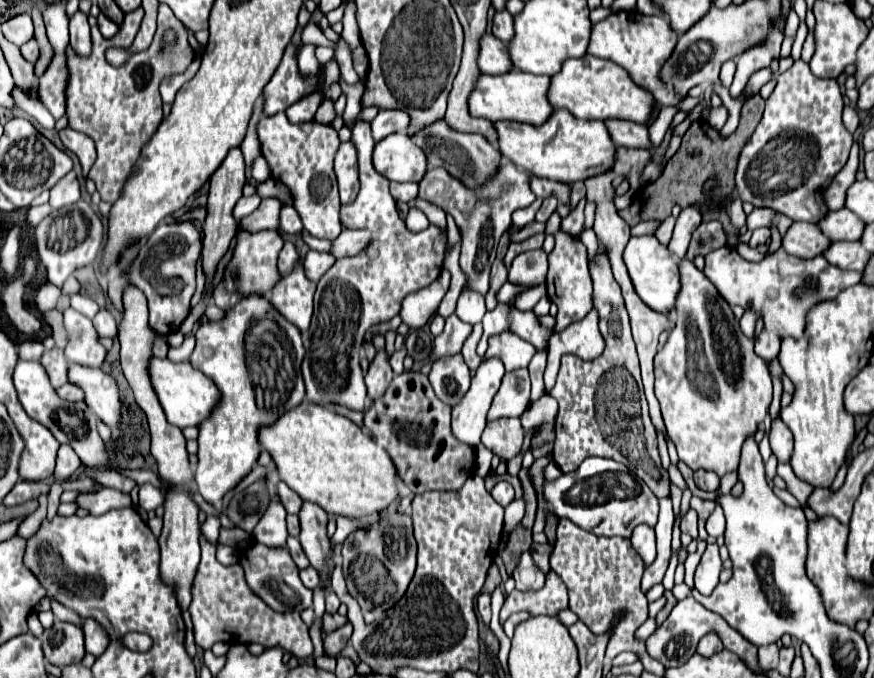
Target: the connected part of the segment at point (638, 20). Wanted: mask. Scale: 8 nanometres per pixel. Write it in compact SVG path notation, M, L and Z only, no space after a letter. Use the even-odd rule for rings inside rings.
M619 11L619 13L607 15L603 21L595 23L591 27L591 39L589 39L587 53L609 59L609 61L617 63L619 67L623 67L631 75L633 83L651 91L653 97L657 101L661 101L663 105L679 105L681 101L659 79L659 69L671 55L675 43L677 43L677 33L671 27L667 27L667 19L663 19L661 15Z

